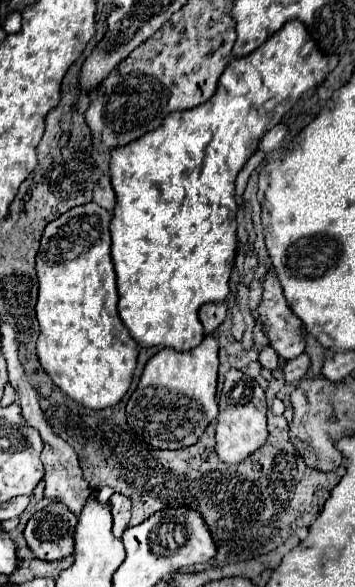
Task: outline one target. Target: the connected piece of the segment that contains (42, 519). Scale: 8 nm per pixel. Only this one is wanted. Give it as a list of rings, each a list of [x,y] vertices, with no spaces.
[[[51,503],[37,511],[27,527],[25,539],[37,559],[57,561],[73,555],[73,533],[77,517],[61,503]]]

